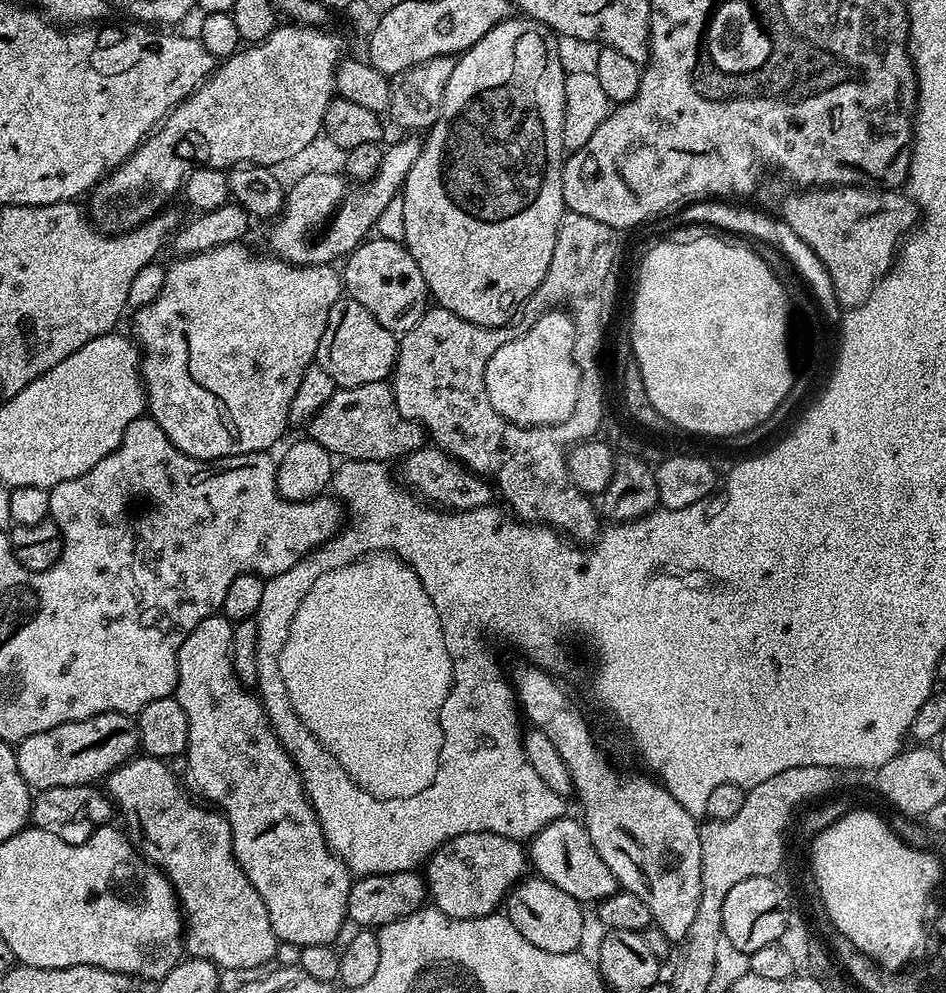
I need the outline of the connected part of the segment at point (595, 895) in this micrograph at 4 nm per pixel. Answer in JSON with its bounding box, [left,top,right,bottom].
[530,819,618,906]

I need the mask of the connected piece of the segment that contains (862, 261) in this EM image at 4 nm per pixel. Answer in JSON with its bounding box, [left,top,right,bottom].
[783,186,918,310]

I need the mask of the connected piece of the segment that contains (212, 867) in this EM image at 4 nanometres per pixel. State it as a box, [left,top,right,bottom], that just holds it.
[106,754,278,973]

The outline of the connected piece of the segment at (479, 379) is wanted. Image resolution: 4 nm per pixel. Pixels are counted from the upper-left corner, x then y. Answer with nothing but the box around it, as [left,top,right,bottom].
[390,307,602,545]

